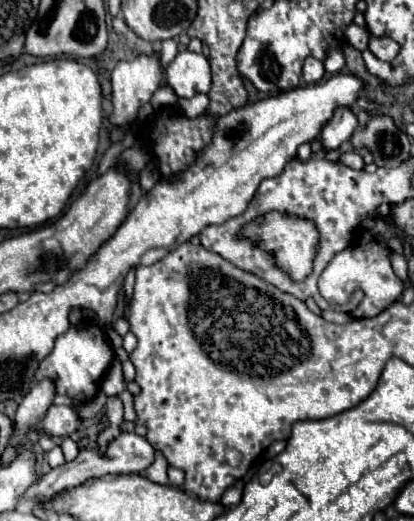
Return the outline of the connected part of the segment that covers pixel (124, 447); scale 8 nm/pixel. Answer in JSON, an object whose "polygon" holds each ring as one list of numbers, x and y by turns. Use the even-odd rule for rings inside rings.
{"polygon":[[120,433,104,453,96,451,96,449,82,449,80,455,70,461,70,463,64,463,62,467,56,467,52,469,50,473,46,473,42,479,38,479,34,485,28,487,26,495,28,499,32,501,46,501,50,497,54,497,56,493,64,491,64,489,70,489,70,487,76,487,88,479,94,479,94,477,102,477,106,473,146,473,146,469,152,465,154,461,154,447,140,435,136,433]]}

